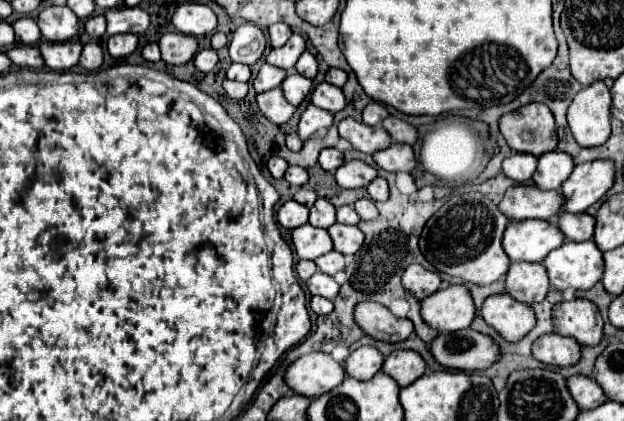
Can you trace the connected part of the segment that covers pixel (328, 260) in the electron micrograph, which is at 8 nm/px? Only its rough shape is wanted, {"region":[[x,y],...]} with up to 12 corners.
{"region":[[332,250],[316,258],[320,272],[344,270],[344,254]]}

